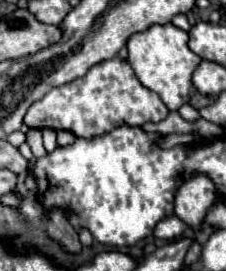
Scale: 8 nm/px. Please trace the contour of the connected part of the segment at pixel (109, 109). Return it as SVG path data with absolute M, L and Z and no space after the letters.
M115 56L89 68L85 76L53 88L49 94L37 100L33 108L29 108L23 124L37 130L51 128L55 132L69 130L75 136L95 136L97 132L109 132L109 128L113 128L113 124L121 124L121 120L125 120L125 124L143 126L147 122L157 124L167 114L167 106L155 92L147 90L137 80L129 62L125 58L121 60L121 56Z

